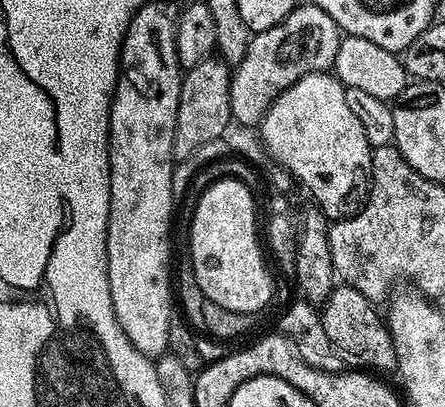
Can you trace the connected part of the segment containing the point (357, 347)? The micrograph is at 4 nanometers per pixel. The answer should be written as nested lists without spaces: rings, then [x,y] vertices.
[[[339,283],[330,291],[330,297],[326,299],[325,304],[321,305],[320,322],[324,326],[331,345],[335,349],[339,348],[348,359],[355,360],[358,363],[355,365],[366,370],[373,370],[375,373],[393,373],[398,366],[396,346],[392,342],[392,334],[383,313],[381,316],[374,308],[377,308],[375,301],[364,298],[360,290]]]

